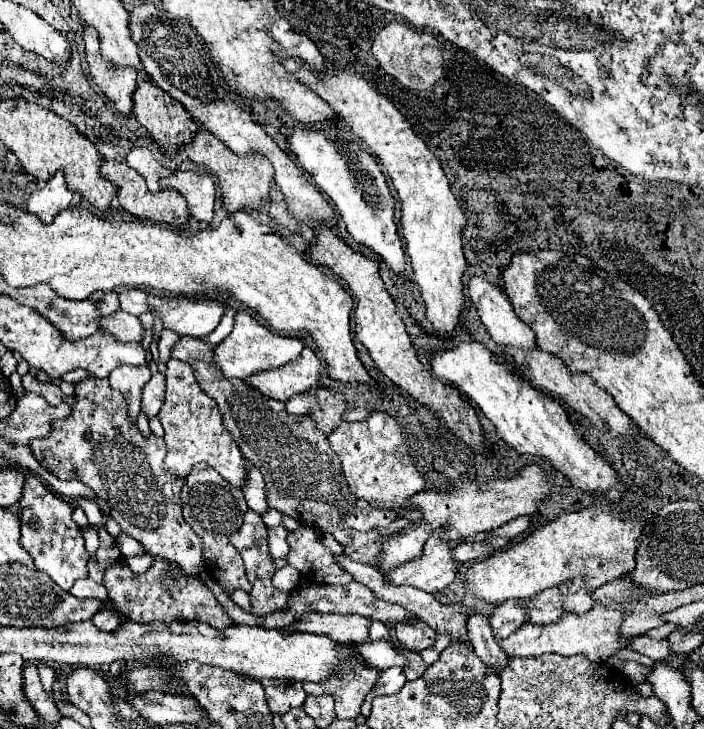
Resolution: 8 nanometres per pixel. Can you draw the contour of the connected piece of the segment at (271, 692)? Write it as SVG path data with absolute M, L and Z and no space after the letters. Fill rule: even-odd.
M261 679L265 695L267 695L267 705L271 713L287 713L287 709L301 707L307 693L303 689L303 683L299 681L285 681L279 679Z

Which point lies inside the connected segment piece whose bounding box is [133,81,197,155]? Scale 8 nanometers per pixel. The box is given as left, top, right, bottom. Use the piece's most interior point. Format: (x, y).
(170, 124)

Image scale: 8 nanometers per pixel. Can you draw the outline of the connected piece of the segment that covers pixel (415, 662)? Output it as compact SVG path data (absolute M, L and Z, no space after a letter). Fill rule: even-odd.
M402 646L397 647L397 649L399 649L401 653L402 650L405 650L404 656L406 657L407 661L409 661L409 665L407 665L405 673L407 673L407 677L409 677L409 679L415 679L415 677L419 677L421 673L426 671L428 665L423 661L419 653L408 651Z

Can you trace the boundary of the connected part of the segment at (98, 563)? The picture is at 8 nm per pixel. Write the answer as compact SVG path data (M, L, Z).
M99 529L99 549L97 553L88 561L89 578L101 583L105 571L115 565L117 561L121 561L121 551L117 545L117 539L111 537L105 529Z

